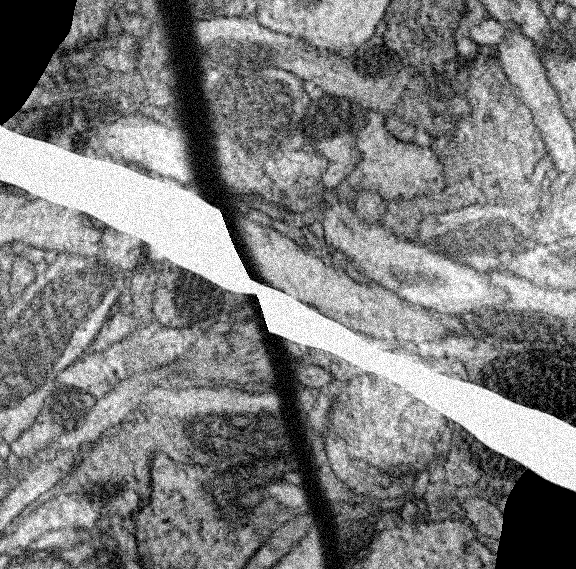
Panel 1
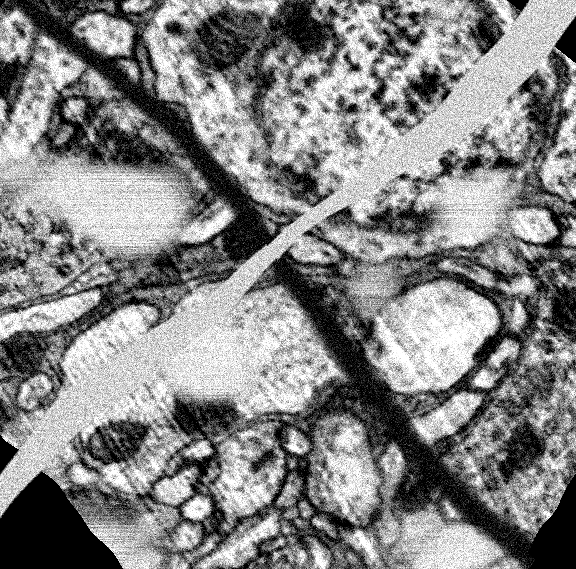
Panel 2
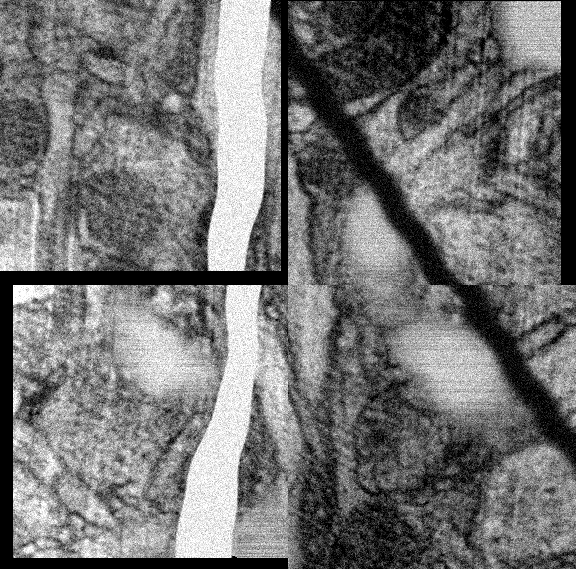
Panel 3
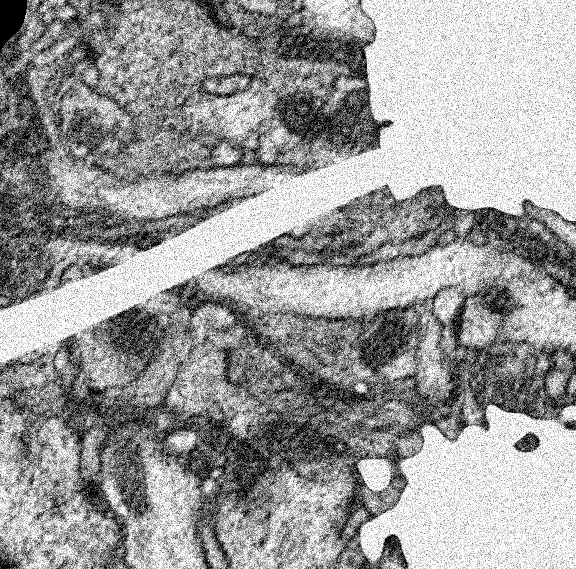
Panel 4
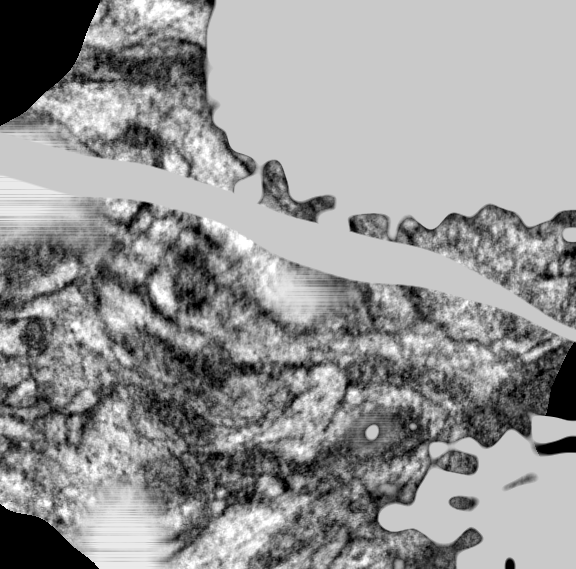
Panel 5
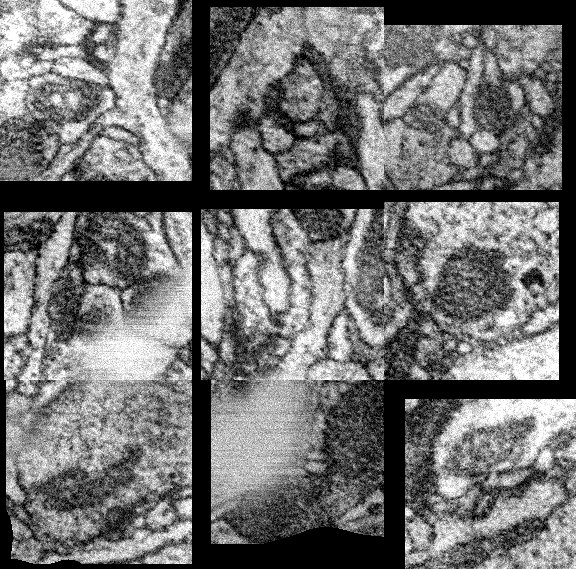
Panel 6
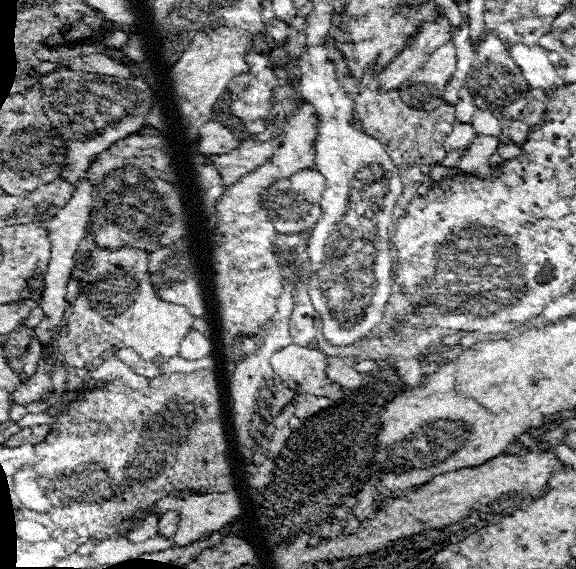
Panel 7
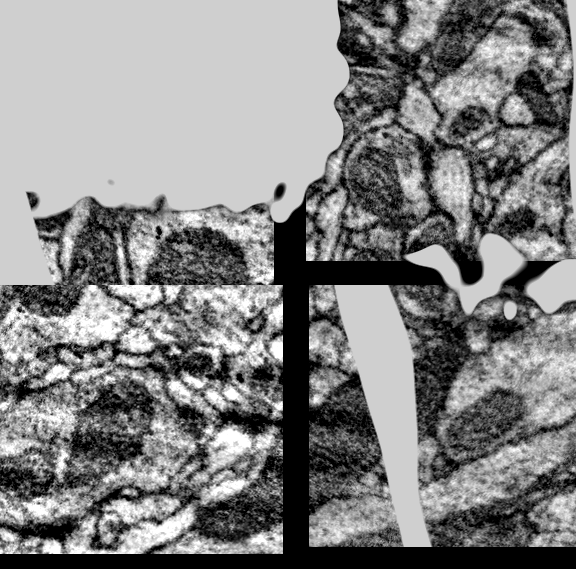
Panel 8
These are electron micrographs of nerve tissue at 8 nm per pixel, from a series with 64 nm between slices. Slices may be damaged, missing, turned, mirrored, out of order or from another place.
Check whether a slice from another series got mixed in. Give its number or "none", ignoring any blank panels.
2

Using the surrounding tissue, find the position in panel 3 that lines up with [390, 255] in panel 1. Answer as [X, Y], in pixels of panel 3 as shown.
[274, 386]

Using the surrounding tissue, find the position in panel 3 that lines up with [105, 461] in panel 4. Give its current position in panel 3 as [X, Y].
[522, 422]

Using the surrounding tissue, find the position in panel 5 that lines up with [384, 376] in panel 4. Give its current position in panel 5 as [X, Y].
[166, 305]

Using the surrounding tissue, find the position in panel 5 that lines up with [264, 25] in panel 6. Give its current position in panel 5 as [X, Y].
[87, 94]

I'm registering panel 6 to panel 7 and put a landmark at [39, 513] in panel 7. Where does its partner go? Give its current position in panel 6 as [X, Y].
[22, 514]

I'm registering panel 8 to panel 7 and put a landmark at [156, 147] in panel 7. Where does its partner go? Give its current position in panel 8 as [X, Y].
[398, 138]

